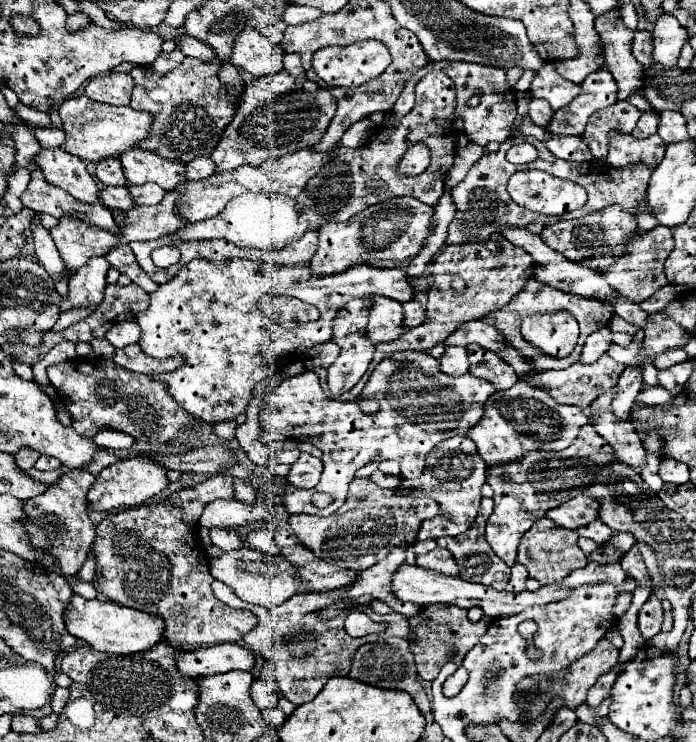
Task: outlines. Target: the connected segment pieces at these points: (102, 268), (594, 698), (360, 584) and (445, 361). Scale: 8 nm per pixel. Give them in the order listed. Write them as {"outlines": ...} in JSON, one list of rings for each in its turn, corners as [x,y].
{"outlines":[[[[104,256],[92,258],[90,264],[78,268],[68,280],[68,298],[60,302],[62,310],[100,304],[106,290],[106,272],[110,264]]],[[[614,666],[610,672],[606,673],[606,678],[600,678],[590,690],[588,690],[588,696],[586,696],[586,704],[590,708],[598,708],[602,704],[602,700],[610,694],[610,688],[616,680],[616,672],[618,672],[618,666]]],[[[404,546],[394,548],[388,554],[388,558],[358,572],[358,582],[354,582],[354,586],[346,586],[346,590],[342,590],[342,598],[350,598],[350,602],[356,602],[356,604],[368,604],[370,600],[378,598],[388,606],[392,606],[394,612],[412,616],[414,612],[418,612],[420,606],[400,606],[400,600],[394,598],[394,594],[390,592],[390,576],[404,562],[406,562]]],[[[446,346],[446,352],[440,358],[440,368],[442,372],[450,374],[450,376],[460,376],[464,372],[468,372],[468,358],[466,358],[466,350],[458,348],[458,346]]]]}

